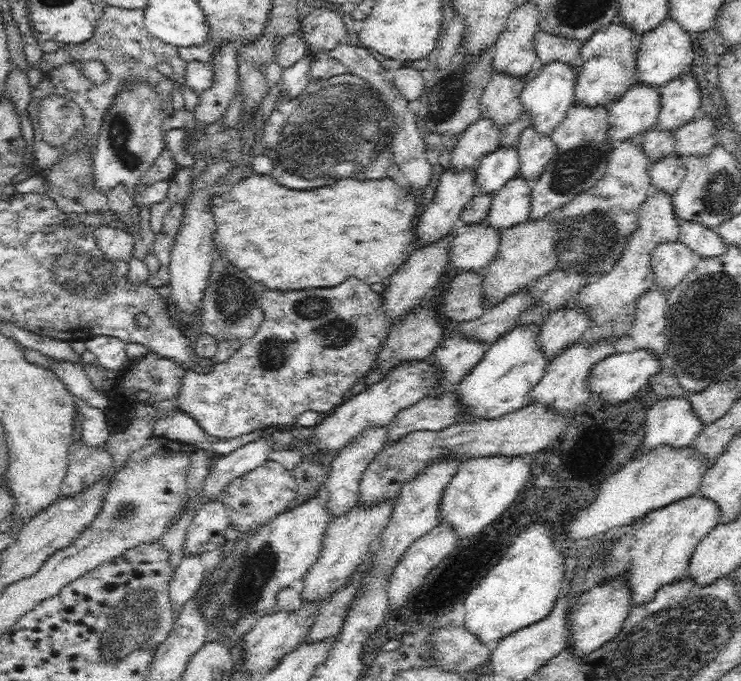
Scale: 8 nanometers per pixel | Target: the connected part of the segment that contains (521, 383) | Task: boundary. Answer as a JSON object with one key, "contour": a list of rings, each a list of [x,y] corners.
{"contour":[[[533,323],[516,325],[510,332],[506,332],[504,336],[500,336],[498,340],[495,340],[487,347],[482,360],[456,386],[459,401],[465,406],[465,412],[468,414],[468,416],[464,416],[463,420],[471,418],[498,418],[531,404],[530,389],[539,383],[549,363],[544,351],[538,344],[539,328],[540,326]]]}

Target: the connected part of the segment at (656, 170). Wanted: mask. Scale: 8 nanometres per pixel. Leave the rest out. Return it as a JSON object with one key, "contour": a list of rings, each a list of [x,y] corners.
{"contour":[[[675,153],[664,156],[662,160],[651,162],[649,174],[654,189],[662,189],[672,197],[686,175],[684,158]]]}

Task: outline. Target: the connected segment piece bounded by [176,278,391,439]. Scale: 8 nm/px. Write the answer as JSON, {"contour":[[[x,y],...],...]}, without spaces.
{"contour":[[[348,278],[334,288],[308,288],[302,292],[272,292],[262,296],[264,319],[250,340],[226,362],[214,364],[208,373],[186,371],[176,399],[211,439],[236,438],[256,428],[290,429],[306,410],[328,412],[348,399],[350,389],[376,366],[382,343],[389,334],[390,318],[382,311],[381,295],[358,278]]]}

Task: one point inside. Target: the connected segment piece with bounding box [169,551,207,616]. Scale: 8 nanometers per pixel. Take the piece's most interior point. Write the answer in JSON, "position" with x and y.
{"position":[187,578]}

